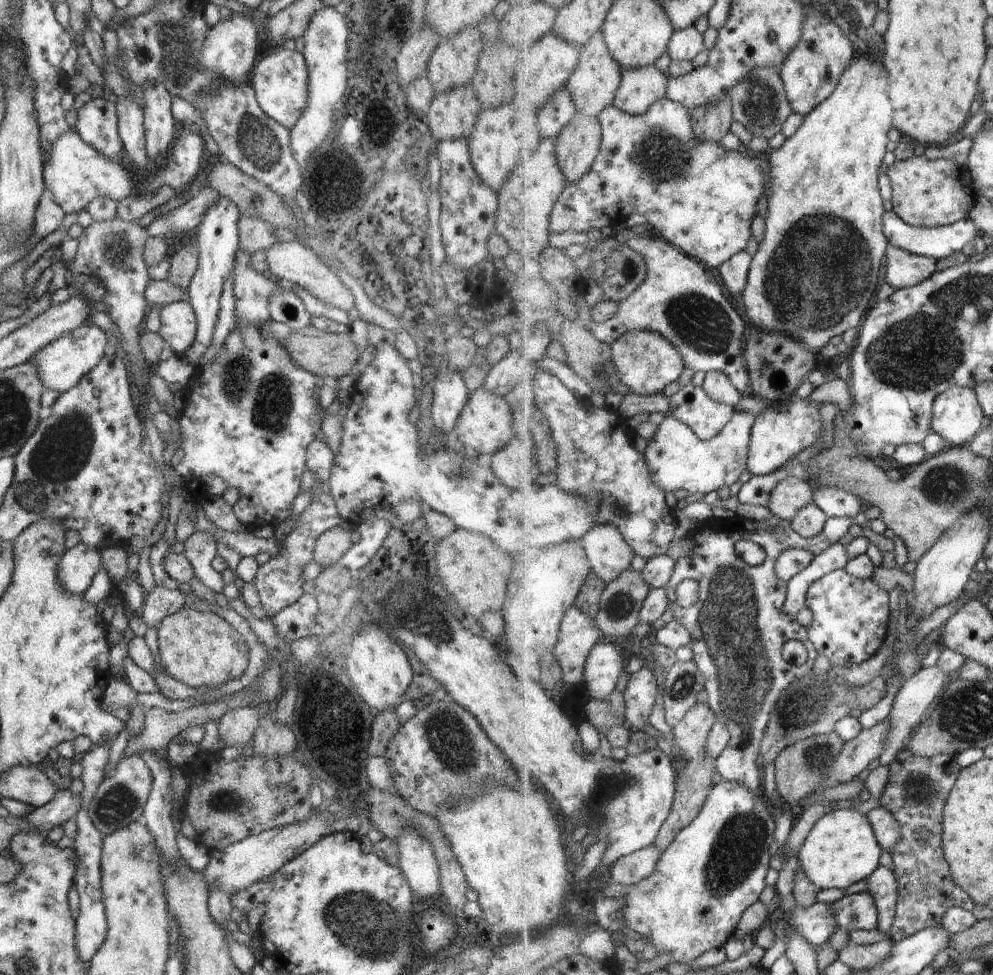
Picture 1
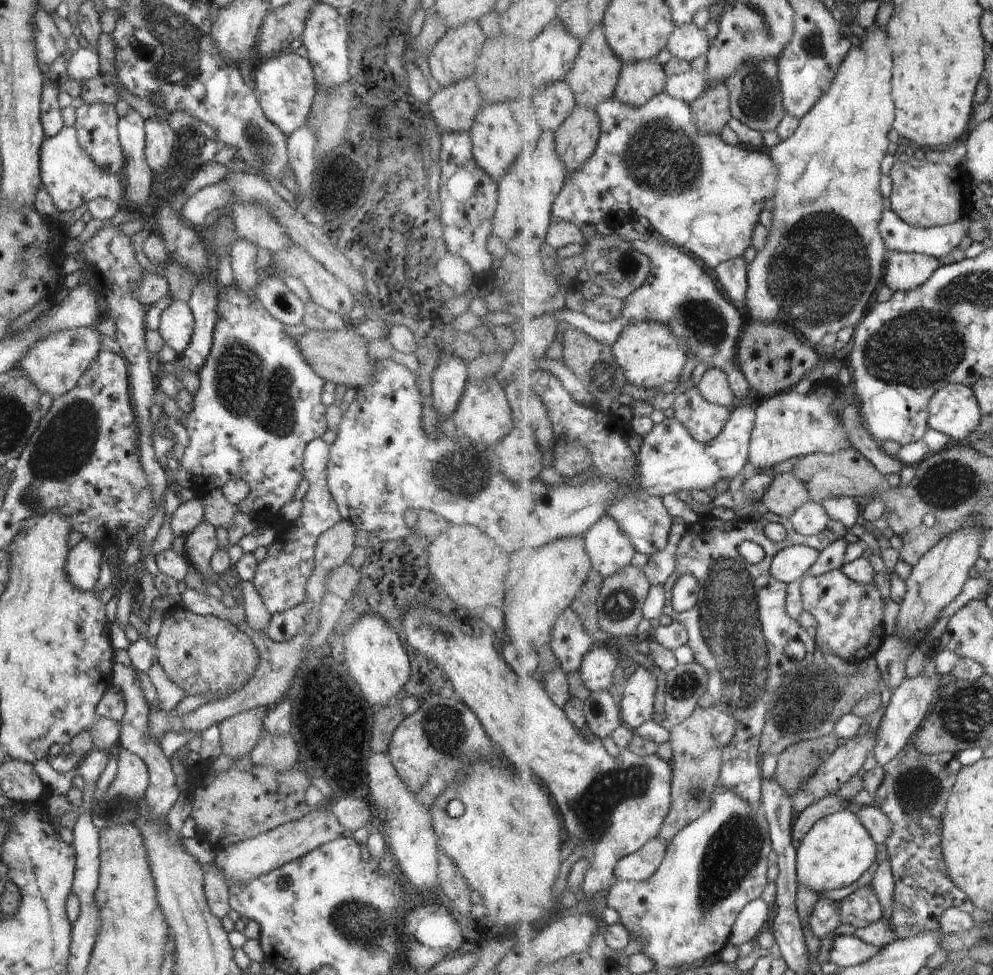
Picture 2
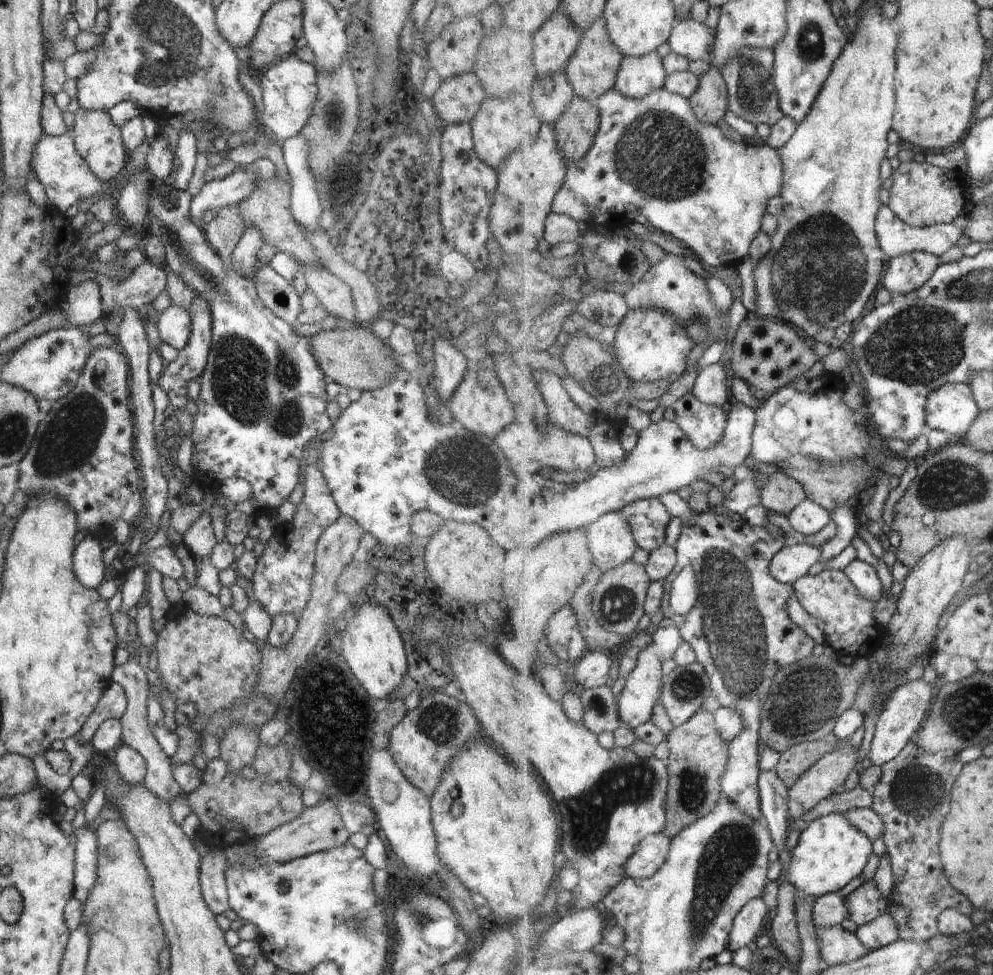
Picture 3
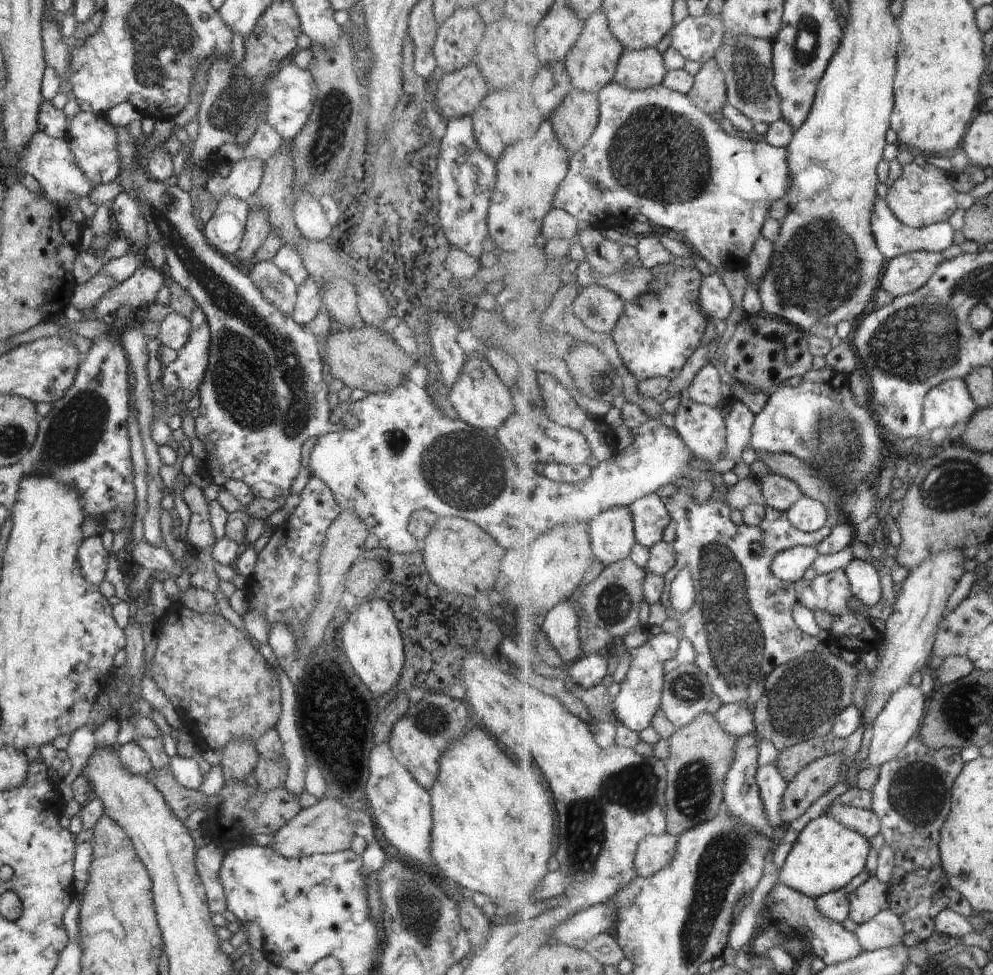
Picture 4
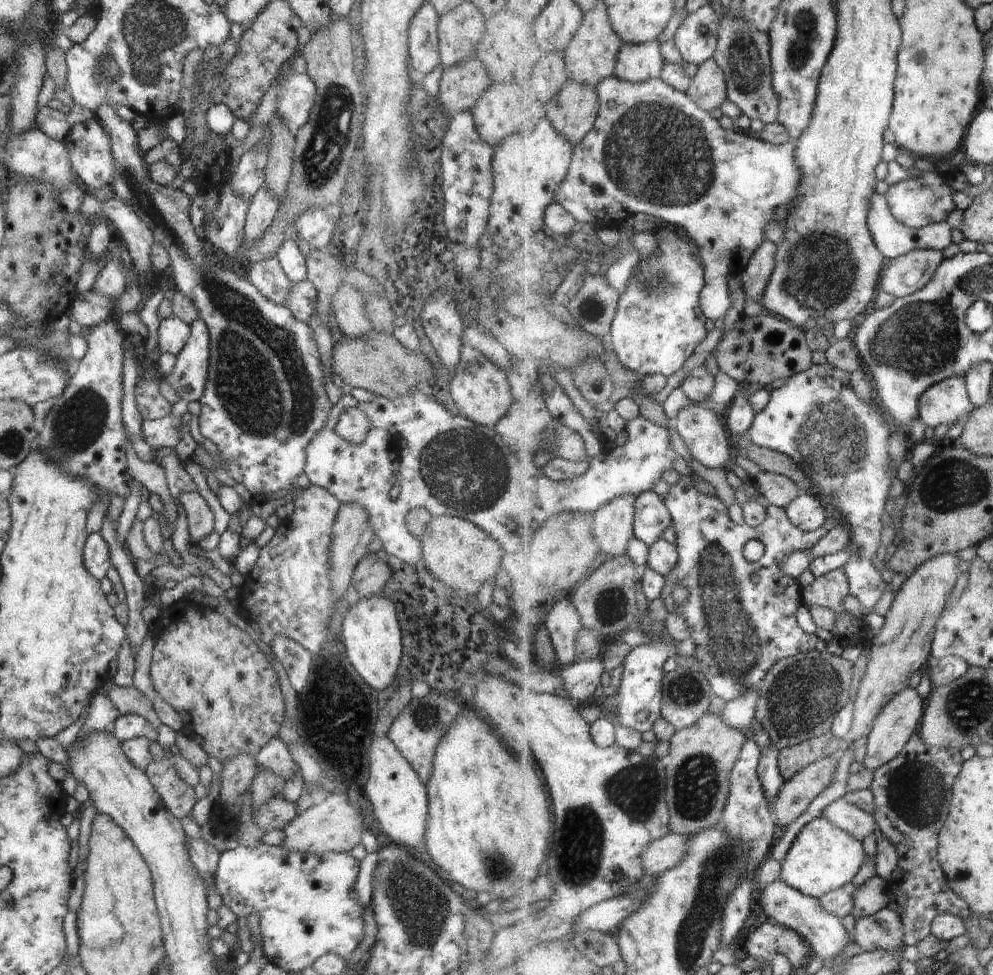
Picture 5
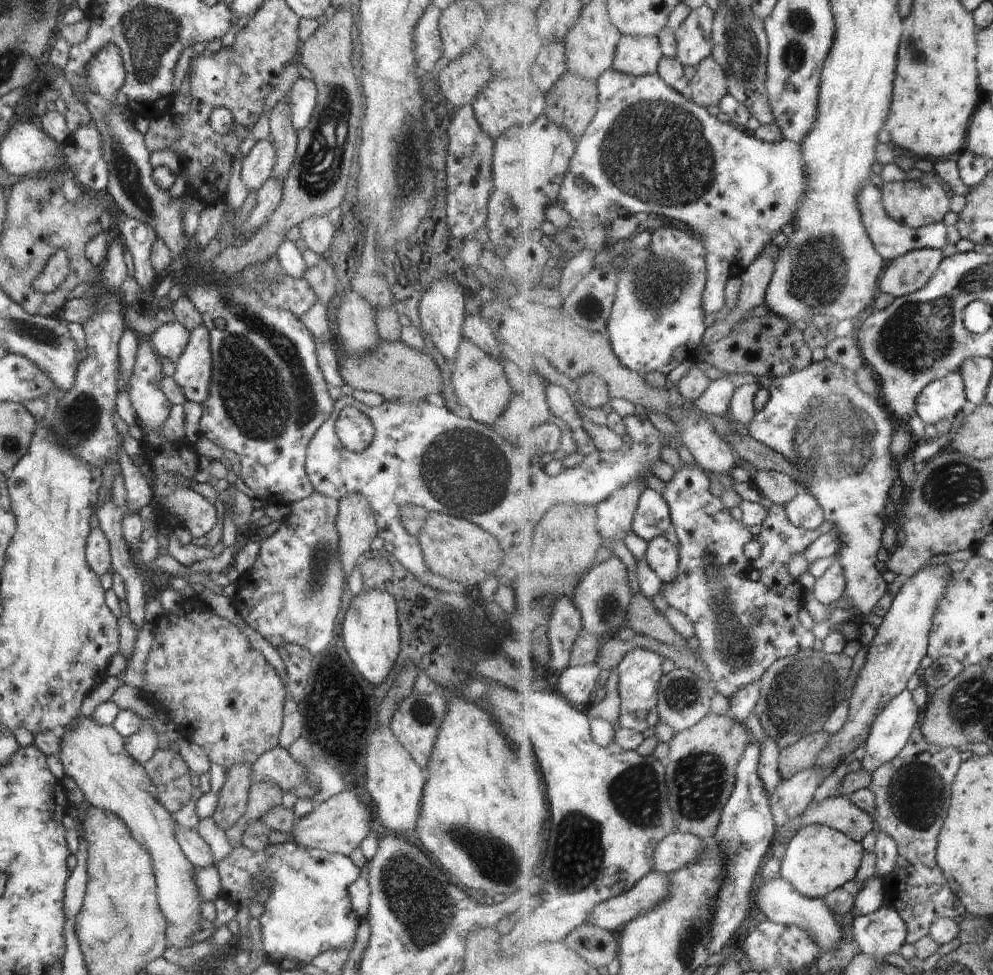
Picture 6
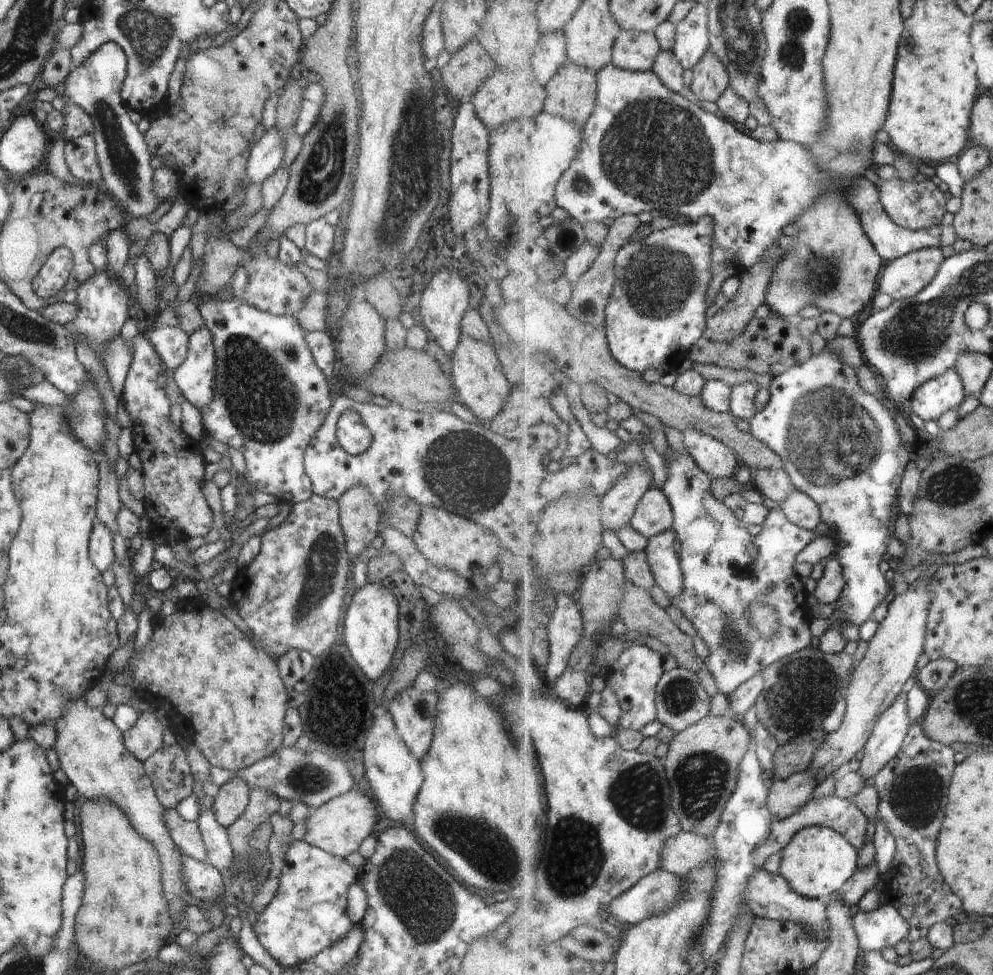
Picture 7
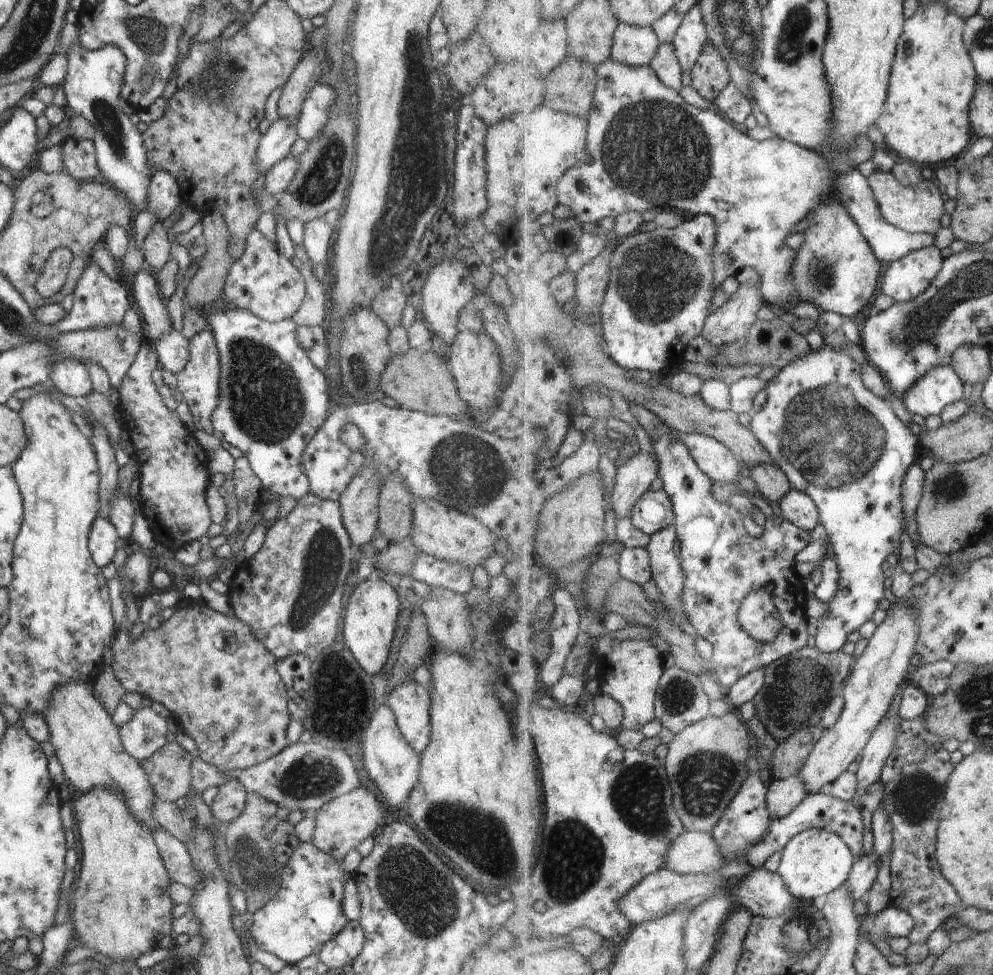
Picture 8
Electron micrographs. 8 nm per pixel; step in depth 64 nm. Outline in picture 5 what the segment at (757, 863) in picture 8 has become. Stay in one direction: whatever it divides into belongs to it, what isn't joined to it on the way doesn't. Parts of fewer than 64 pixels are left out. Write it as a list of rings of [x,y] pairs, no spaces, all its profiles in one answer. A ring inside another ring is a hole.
[[[840,798],[824,810],[822,818],[840,826],[842,830],[855,834],[858,840],[864,842],[878,828],[878,819],[874,813],[868,812],[858,805],[852,804],[846,798]]]

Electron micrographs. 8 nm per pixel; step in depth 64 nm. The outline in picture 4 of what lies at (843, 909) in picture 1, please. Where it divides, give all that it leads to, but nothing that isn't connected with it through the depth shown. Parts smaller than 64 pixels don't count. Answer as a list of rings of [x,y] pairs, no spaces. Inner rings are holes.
[[[877,876],[870,877],[861,887],[849,896],[851,901],[851,919],[858,926],[873,920],[878,914],[891,906],[890,888]]]

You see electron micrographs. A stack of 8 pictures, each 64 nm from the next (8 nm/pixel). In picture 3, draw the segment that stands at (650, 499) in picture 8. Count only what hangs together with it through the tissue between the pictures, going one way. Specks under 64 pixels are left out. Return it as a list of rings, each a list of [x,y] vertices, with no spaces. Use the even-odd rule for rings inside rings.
[[[660,497],[628,505],[618,512],[629,521],[639,548],[651,554],[666,544],[673,516]]]

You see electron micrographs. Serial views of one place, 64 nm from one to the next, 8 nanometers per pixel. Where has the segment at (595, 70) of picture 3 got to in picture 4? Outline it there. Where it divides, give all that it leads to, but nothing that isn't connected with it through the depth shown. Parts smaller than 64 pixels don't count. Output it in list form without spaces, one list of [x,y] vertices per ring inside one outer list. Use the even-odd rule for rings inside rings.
[[[605,8],[586,24],[585,32],[579,44],[573,49],[574,52],[567,57],[568,72],[572,76],[576,89],[599,96],[617,79],[619,64],[625,56],[626,49],[622,42],[617,37],[614,37]]]

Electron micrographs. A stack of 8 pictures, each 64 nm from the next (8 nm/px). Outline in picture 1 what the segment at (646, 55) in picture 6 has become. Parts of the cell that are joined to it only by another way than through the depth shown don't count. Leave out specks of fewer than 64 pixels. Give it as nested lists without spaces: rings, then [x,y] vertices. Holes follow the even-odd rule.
[[[656,64],[644,68],[624,70],[622,86],[618,90],[616,106],[622,112],[646,114],[654,104],[669,94],[669,77]]]

